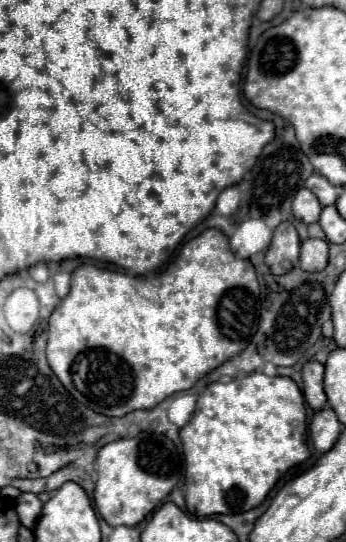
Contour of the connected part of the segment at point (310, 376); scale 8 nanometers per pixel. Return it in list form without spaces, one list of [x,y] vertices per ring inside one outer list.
[[[315,360],[303,366],[303,394],[313,410],[321,410],[327,406],[327,398],[323,392],[323,372],[325,366]]]

